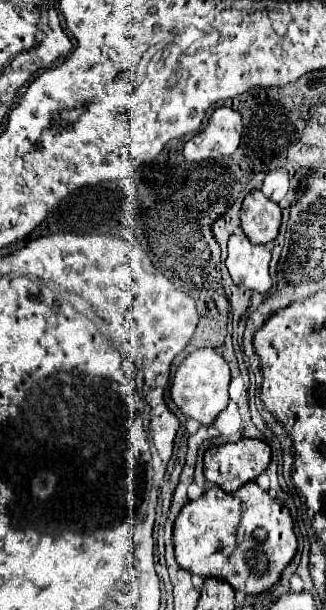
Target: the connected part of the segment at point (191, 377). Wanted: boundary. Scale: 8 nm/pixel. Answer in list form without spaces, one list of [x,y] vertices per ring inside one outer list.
[[[198,349],[180,363],[170,385],[170,397],[186,417],[196,419],[200,425],[212,425],[216,415],[228,405],[228,383],[230,369],[224,357],[214,349]]]

